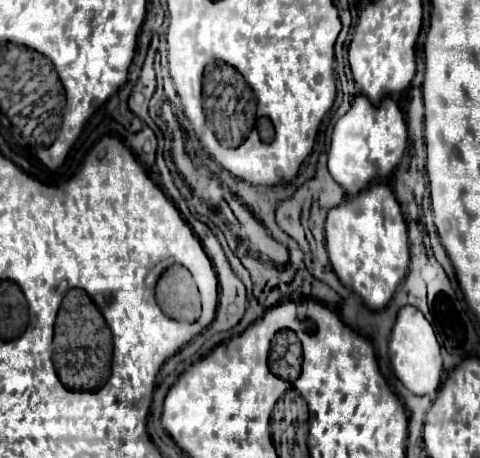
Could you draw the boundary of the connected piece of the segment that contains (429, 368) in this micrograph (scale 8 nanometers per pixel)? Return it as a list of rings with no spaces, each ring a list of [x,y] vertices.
[[[414,306],[400,308],[394,328],[392,328],[392,334],[390,334],[388,354],[390,354],[394,374],[412,394],[418,394],[418,396],[436,394],[438,384],[442,382],[440,344],[434,334],[434,328],[430,326],[430,322],[424,318],[424,314],[418,308],[414,308]]]

